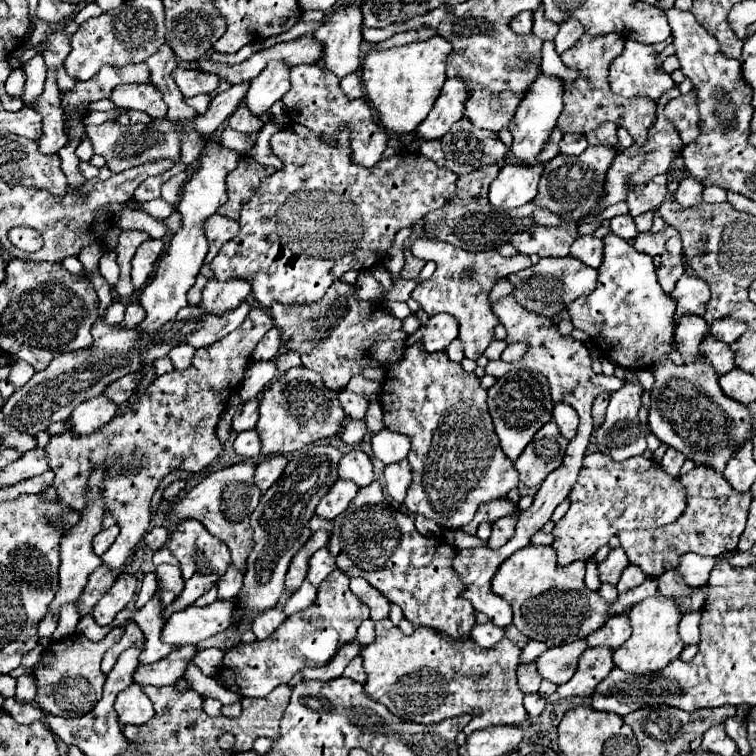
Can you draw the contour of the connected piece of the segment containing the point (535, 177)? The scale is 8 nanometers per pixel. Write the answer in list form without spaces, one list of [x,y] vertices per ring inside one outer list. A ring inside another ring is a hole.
[[[505,165],[489,187],[489,201],[499,209],[521,207],[537,195],[543,165]]]

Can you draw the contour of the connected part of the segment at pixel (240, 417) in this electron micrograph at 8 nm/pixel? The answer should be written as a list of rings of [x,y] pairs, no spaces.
[[[253,399],[253,401],[245,403],[241,411],[235,413],[233,425],[231,425],[233,433],[241,433],[241,431],[253,429],[255,423],[257,423],[257,417],[259,417],[259,413],[257,413],[257,399]]]

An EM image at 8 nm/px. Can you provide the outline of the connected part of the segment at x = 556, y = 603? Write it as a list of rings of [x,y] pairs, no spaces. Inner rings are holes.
[[[527,545],[497,569],[491,589],[513,607],[513,625],[523,635],[555,647],[585,639],[603,625],[607,605],[601,601],[599,593],[585,587],[583,579],[585,563],[575,561],[567,567],[559,567],[553,547]]]

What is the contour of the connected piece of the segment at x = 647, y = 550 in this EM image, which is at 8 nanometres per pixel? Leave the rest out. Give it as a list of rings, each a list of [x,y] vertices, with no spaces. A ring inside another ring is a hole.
[[[699,465],[687,475],[681,475],[679,481],[687,491],[687,509],[677,521],[661,529],[637,529],[617,533],[621,547],[629,557],[629,563],[641,567],[643,573],[649,577],[659,577],[665,571],[675,569],[679,557],[689,551],[709,557],[721,557],[729,551],[735,551],[747,523],[751,493],[733,491],[733,487],[729,487],[721,473]]]

